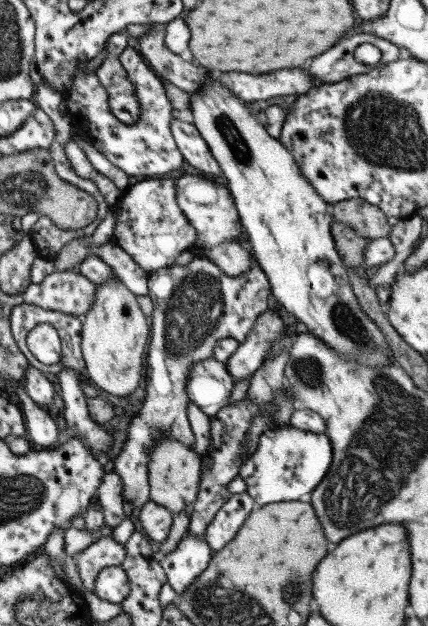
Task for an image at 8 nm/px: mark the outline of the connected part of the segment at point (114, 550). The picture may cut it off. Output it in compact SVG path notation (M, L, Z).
M100 536L72 559L77 566L83 587L92 592L93 582L104 567L120 565L125 558L125 547L109 536Z

